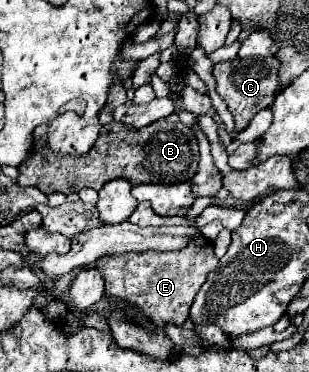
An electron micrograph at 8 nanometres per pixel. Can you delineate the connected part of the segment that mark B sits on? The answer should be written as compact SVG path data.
M172 113L166 119L158 119L154 125L146 125L138 131L120 125L118 121L112 121L102 127L94 147L84 157L56 157L54 153L46 151L45 129L47 129L46 125L43 127L40 125L34 130L35 146L32 157L22 167L18 167L20 177L16 183L22 187L38 187L46 195L54 191L70 195L70 193L78 193L84 187L100 191L104 183L118 177L128 179L132 185L186 183L198 171L200 159L198 159L196 137L188 131L188 127L182 125L176 113Z

